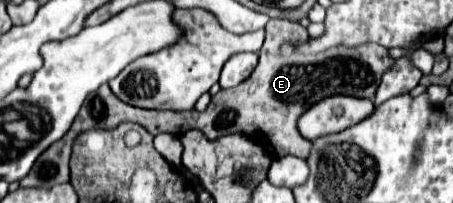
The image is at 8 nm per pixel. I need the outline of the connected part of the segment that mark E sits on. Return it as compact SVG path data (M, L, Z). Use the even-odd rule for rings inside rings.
M271 19L265 27L265 43L259 51L259 65L251 73L249 79L245 79L241 85L233 89L221 89L217 95L211 97L211 103L205 111L149 111L141 107L131 107L117 99L109 85L101 85L87 101L83 103L83 109L79 111L79 117L75 117L71 129L65 133L65 137L51 145L51 149L43 151L43 157L35 161L35 169L21 181L21 187L53 187L59 183L69 181L69 155L73 141L89 129L115 129L121 121L133 121L143 125L149 133L171 133L181 137L189 129L203 131L209 139L223 137L227 133L243 133L263 145L267 153L275 157L295 155L295 157L309 157L311 153L311 141L301 137L297 129L299 117L319 103L321 99L327 99L331 95L349 95L349 97L361 97L361 99L373 99L375 91L379 87L379 81L387 69L395 65L395 59L389 57L389 49L383 49L379 45L359 45L359 47L331 47L319 55L307 55L307 57L281 57L279 45L285 41L299 43L305 41L309 35L305 27L301 27L297 21L289 19Z

